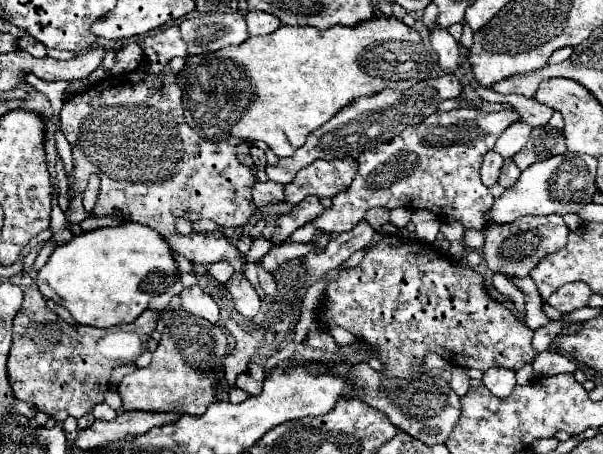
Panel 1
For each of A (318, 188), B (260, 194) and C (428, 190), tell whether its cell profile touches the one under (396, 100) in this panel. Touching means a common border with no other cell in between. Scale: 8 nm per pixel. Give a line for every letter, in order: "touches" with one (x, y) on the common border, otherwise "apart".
A: touches (318, 159)
B: touches (276, 182)
C: touches (397, 134)

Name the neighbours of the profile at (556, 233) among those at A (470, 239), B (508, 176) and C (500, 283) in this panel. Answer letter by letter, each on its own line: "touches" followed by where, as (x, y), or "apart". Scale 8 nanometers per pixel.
A: touches (484, 240)
B: apart
C: touches (503, 274)

